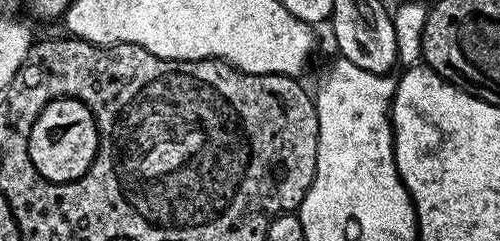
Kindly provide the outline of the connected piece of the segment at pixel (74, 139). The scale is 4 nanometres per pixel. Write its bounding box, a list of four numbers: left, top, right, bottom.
[28,97,98,183]

